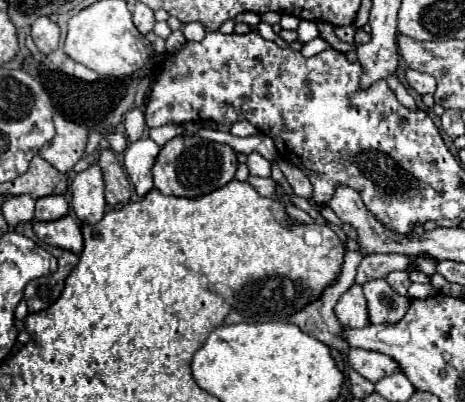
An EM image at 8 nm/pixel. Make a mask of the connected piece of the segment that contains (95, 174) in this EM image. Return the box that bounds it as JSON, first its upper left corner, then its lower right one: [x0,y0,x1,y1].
[70,165,104,225]

